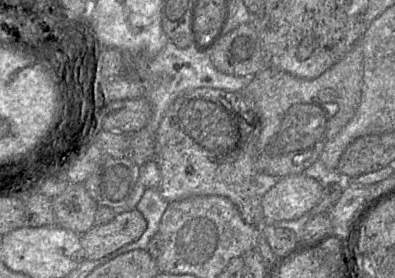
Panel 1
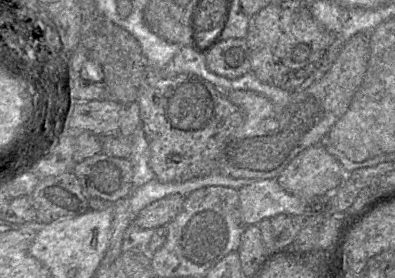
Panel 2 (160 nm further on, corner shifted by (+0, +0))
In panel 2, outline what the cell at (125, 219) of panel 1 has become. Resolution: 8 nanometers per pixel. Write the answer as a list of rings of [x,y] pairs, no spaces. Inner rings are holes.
[[[169,195],[143,208],[133,219],[133,223],[143,229],[167,226],[182,210],[185,197]]]

